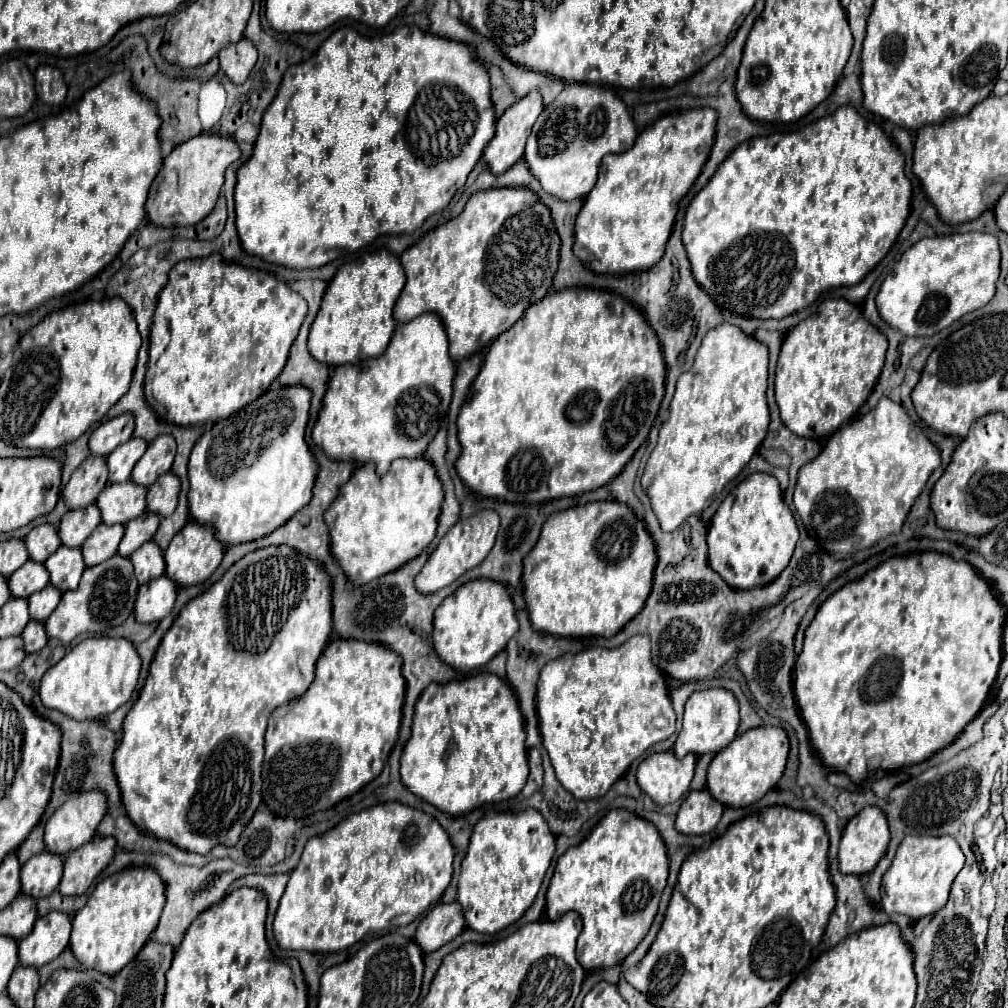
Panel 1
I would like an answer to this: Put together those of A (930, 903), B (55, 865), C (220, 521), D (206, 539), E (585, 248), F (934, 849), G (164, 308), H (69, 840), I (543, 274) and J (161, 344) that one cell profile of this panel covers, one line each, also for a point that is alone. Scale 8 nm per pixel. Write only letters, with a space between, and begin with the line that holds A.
A F
B
C
D
E
G J
H
I

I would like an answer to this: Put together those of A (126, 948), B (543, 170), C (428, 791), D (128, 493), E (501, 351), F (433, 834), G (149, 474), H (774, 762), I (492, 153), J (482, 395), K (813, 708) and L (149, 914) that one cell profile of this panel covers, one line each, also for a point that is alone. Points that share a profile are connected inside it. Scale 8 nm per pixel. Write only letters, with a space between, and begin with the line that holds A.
A L
B
C
D
E J
F
G
H
I
K

